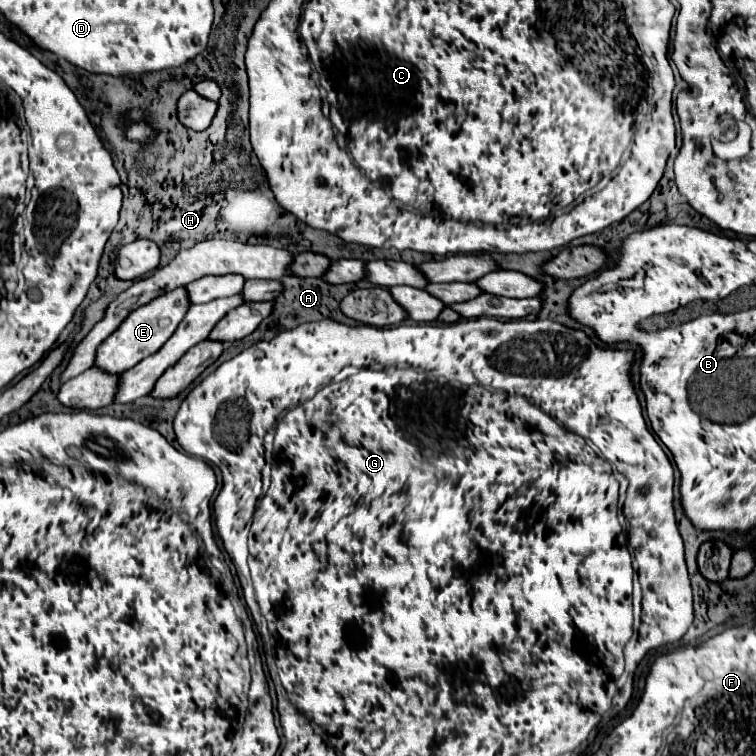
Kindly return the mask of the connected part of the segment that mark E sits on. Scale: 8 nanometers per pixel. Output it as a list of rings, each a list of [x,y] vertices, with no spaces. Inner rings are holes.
[[[177,288],[173,292],[161,294],[153,302],[137,308],[123,320],[121,328],[117,328],[117,332],[113,332],[113,336],[109,336],[109,340],[105,340],[101,348],[97,348],[97,362],[93,366],[109,374],[121,374],[133,368],[137,362],[141,362],[149,354],[155,354],[171,338],[177,324],[187,314],[187,310],[189,310],[189,302],[185,296],[185,288]]]

